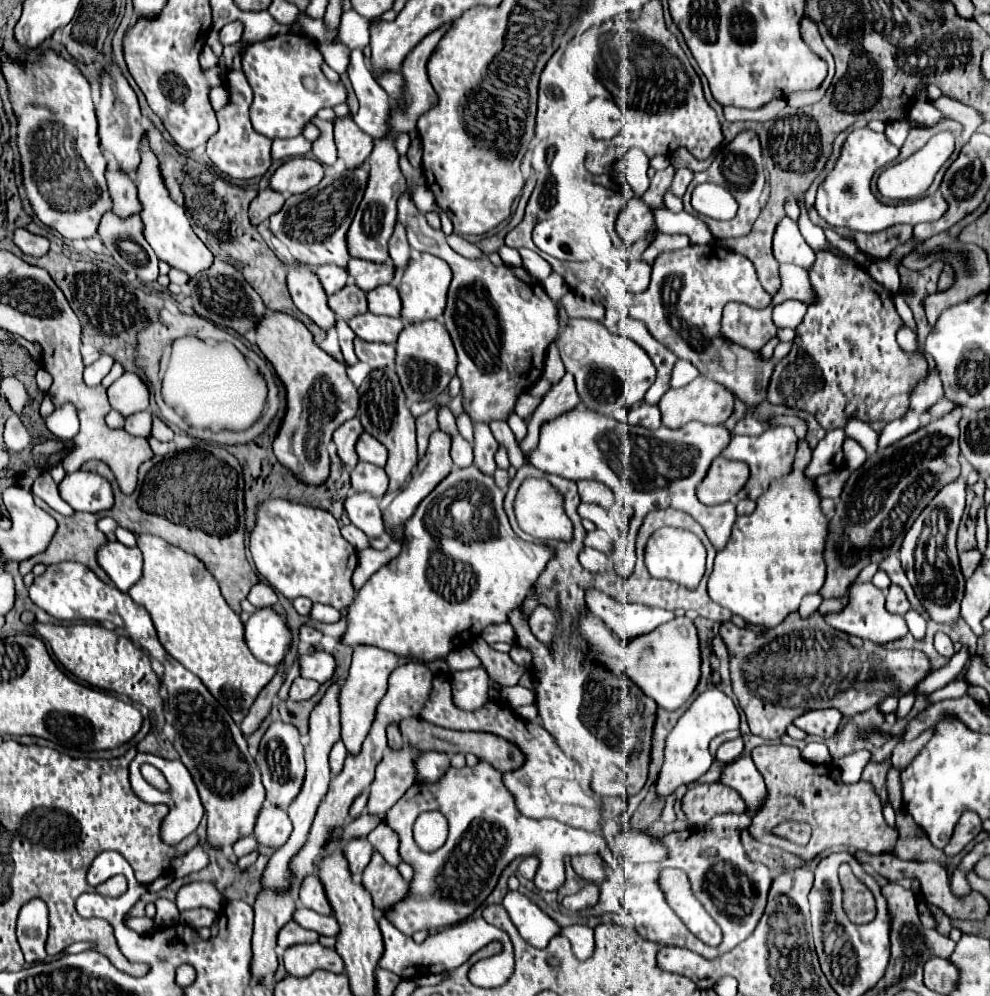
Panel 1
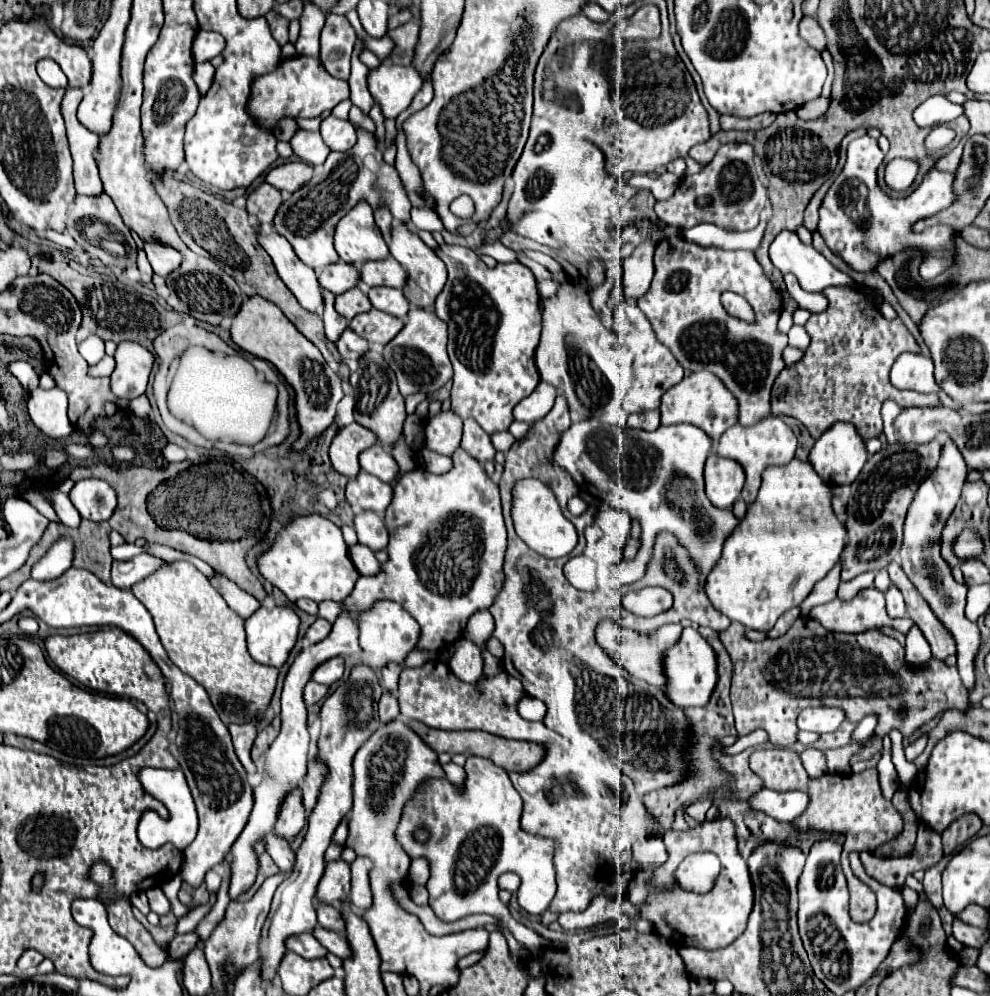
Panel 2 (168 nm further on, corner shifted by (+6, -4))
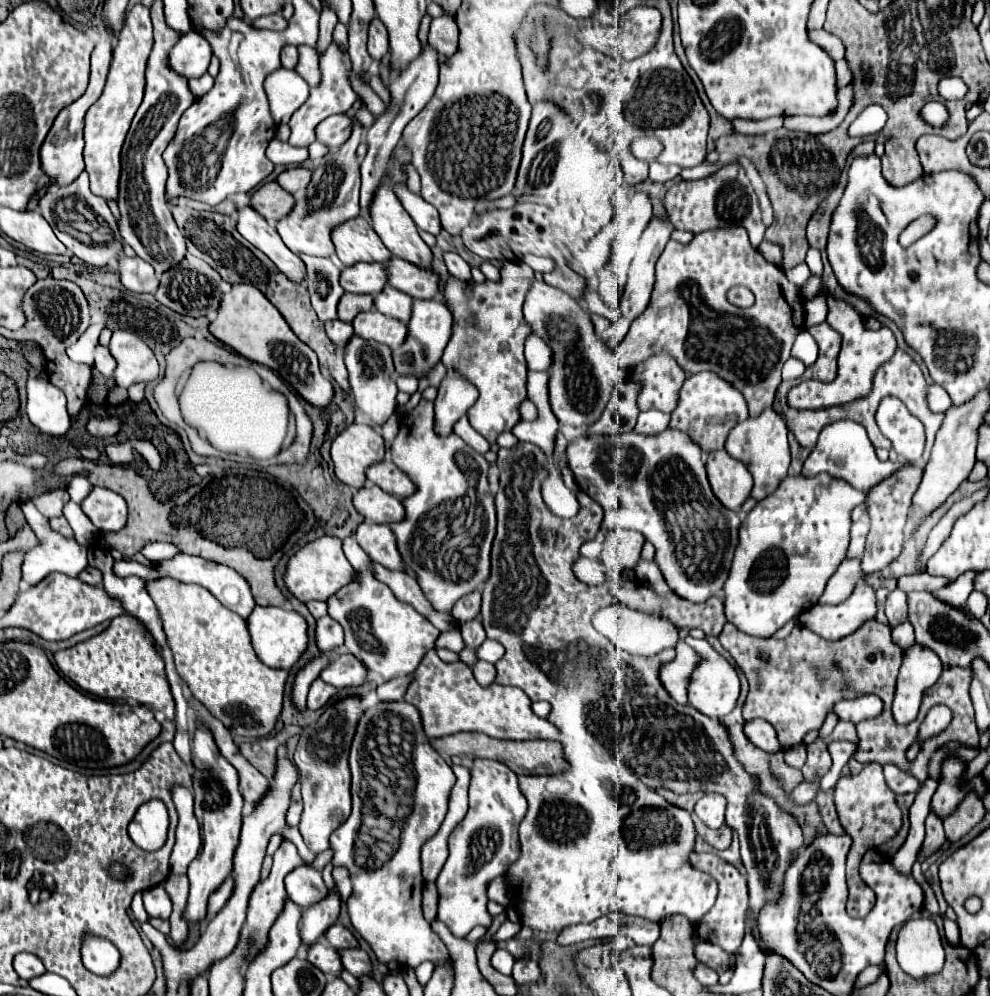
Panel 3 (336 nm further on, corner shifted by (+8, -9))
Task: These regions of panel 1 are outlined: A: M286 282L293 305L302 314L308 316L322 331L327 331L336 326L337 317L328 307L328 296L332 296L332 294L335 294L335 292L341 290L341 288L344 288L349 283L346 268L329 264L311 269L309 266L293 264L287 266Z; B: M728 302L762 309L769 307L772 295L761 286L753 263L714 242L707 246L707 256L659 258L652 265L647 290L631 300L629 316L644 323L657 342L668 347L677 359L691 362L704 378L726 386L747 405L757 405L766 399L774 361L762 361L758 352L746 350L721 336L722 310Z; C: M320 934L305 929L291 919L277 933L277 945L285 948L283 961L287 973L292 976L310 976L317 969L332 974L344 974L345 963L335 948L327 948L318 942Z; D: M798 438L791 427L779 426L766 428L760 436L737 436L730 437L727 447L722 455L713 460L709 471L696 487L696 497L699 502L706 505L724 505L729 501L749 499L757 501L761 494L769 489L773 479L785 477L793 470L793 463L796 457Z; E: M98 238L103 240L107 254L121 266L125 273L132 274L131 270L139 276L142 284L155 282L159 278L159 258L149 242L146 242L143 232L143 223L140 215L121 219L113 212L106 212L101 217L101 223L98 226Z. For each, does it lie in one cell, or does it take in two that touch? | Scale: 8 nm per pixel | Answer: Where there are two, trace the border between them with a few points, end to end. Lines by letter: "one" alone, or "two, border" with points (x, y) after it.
A: two, border (313, 269), (320, 283), (327, 296)
B: one
C: two, border (317, 941), (294, 943), (285, 949)
D: two, border (722, 455), (728, 459), (740, 460), (748, 467), (749, 476), (736, 494), (736, 499)
E: one

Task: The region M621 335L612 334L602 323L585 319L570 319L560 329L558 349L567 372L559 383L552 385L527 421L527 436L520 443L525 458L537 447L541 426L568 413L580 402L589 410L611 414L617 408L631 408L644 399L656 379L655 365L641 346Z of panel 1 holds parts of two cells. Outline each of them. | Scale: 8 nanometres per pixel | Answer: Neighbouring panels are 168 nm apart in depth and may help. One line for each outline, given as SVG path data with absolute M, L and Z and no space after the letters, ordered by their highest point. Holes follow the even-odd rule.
M570 319L558 334L558 349L566 371L574 376L581 402L589 410L611 414L617 408L631 408L641 402L656 379L656 368L641 346L612 334L599 322Z
M566 372L559 383L552 385L550 390L539 406L537 406L530 419L528 419L527 436L520 443L520 449L527 458L529 451L537 447L541 426L548 420L560 417L560 414L568 413L581 402L579 393L576 390L573 374Z

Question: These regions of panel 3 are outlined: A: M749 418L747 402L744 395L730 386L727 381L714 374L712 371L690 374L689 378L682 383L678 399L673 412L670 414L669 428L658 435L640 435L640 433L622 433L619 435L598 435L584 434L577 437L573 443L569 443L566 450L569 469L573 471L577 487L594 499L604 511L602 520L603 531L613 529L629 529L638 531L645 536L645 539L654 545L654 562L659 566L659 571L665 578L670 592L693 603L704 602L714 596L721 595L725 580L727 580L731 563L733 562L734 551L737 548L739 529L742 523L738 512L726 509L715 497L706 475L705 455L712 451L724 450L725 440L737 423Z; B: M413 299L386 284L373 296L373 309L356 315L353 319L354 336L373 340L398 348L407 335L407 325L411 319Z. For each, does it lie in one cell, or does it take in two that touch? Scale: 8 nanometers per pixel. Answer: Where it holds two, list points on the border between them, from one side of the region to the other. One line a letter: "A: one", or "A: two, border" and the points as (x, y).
A: two, border (669, 428), (683, 430), (698, 445), (704, 455)
B: two, border (373, 309), (401, 320), (406, 325)

